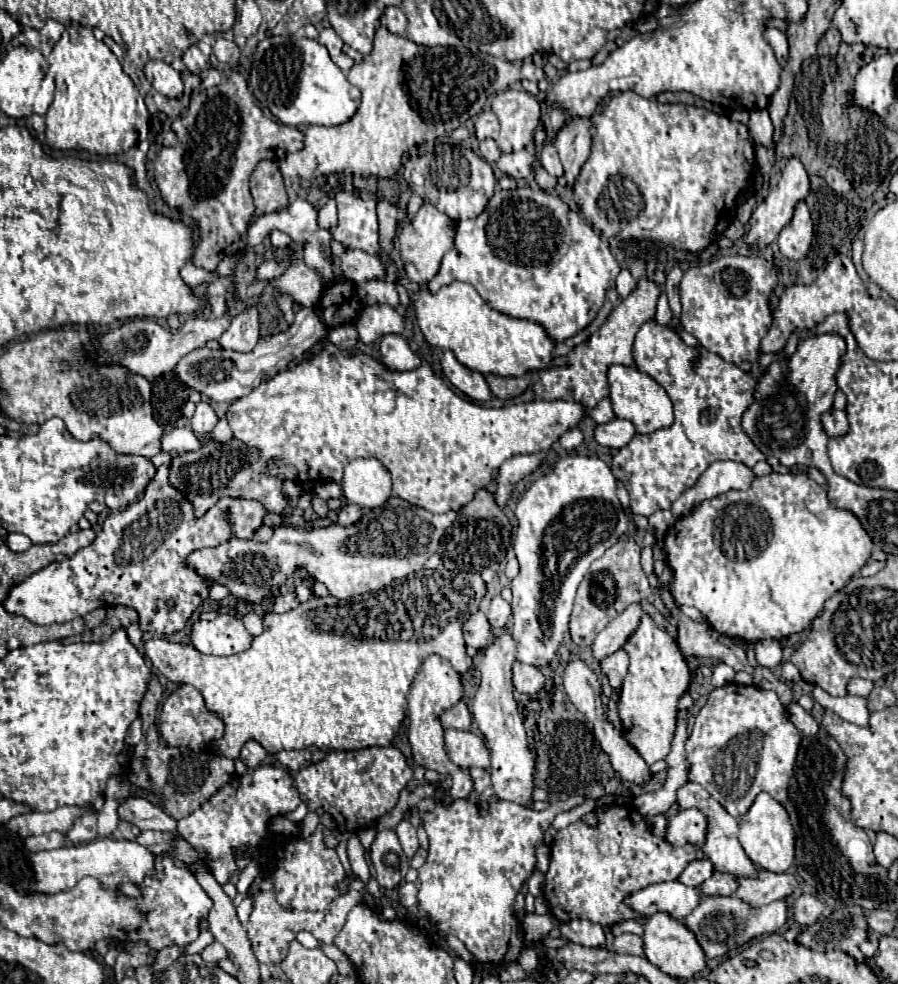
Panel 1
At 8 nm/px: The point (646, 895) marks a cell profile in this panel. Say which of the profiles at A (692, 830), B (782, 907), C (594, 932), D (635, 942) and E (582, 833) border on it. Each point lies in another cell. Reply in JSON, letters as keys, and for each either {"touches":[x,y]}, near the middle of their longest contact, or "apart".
{"A":"apart","B":{"touches":[695,907]},"C":"apart","D":"apart","E":{"touches":[645,887]}}

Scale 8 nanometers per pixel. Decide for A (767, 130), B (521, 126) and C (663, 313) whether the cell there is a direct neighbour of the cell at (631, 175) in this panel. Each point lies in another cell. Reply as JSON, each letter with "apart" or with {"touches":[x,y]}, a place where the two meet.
{"A":{"touches":[750,133]},"B":"apart","C":"apart"}

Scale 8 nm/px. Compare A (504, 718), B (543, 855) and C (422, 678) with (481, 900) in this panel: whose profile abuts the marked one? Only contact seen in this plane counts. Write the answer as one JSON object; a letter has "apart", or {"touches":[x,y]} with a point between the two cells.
{"A":{"touches":[512,802]},"B":{"touches":[536,854]},"C":{"touches":[456,798]}}

